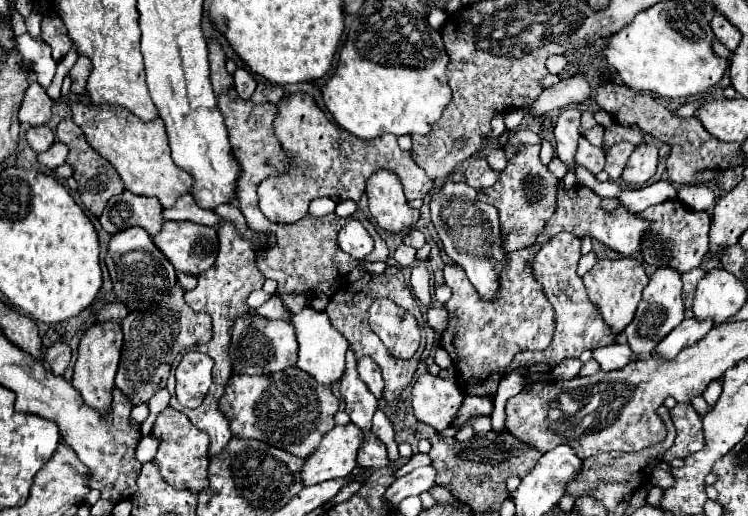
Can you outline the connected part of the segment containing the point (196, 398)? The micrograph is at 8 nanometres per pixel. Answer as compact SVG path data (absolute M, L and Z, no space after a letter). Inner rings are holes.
M187 351L177 365L177 399L183 407L199 407L207 389L212 384L212 368L214 361L199 351ZM177 373L187 373L187 377L177 377Z

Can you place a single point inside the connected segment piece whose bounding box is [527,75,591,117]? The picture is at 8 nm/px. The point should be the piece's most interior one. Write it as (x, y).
(575, 89)

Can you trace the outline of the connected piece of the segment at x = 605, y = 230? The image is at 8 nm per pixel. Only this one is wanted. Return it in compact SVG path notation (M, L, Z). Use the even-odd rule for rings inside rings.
M559 181L559 193L557 193L555 213L547 221L543 233L537 237L537 243L543 245L553 235L557 235L559 231L569 231L569 233L575 233L579 239L583 239L585 235L589 235L591 239L599 241L601 245L605 245L605 247L609 247L609 249L613 249L613 251L629 257L629 255L639 253L641 237L643 237L643 233L649 227L651 227L649 221L639 219L637 215L629 213L623 205L615 213L603 213L603 209L601 209L601 197L597 197L591 189L587 189L587 187L575 187L575 189L565 191L563 183Z

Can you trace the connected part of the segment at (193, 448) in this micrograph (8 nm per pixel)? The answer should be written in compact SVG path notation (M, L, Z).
M167 407L153 425L153 435L159 439L159 451L155 461L163 479L175 489L189 489L195 495L209 485L207 481L207 463L209 463L209 437L207 433L199 431L191 421L171 407Z

